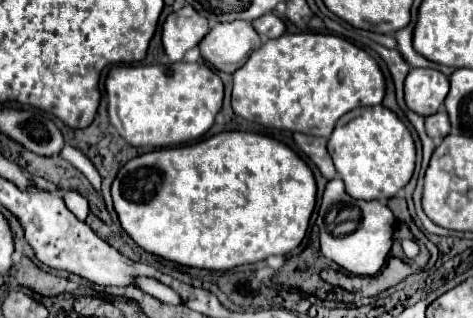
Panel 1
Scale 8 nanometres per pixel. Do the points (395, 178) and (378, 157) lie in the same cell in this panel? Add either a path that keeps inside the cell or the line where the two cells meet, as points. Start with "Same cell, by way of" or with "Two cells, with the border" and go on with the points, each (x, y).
Same cell, by way of (387, 167)

